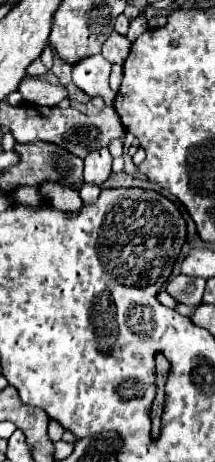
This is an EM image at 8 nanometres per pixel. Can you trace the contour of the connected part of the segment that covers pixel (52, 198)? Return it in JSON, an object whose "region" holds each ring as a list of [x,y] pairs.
{"region":[[[43,184],[43,186],[39,188],[39,194],[43,196],[41,200],[43,200],[45,204],[51,204],[53,208],[57,208],[57,210],[61,210],[61,212],[65,212],[65,214],[77,214],[77,212],[83,208],[83,202],[81,202],[77,190],[71,192],[71,190],[67,190],[67,188],[57,186],[57,184],[53,184],[53,186]]]}

